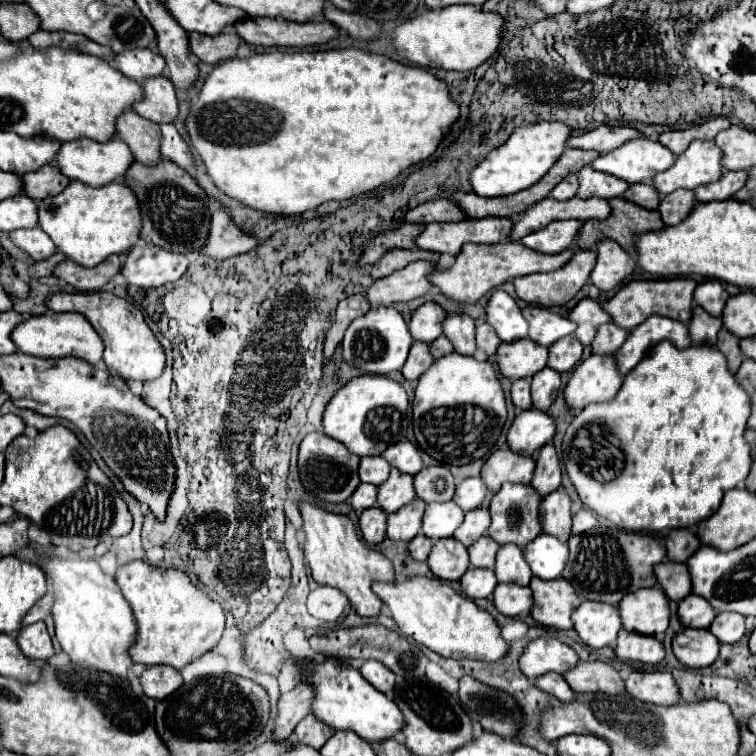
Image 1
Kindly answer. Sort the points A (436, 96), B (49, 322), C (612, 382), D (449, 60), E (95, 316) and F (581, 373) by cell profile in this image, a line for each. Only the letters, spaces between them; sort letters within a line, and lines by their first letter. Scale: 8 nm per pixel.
A
B
C F
D
E

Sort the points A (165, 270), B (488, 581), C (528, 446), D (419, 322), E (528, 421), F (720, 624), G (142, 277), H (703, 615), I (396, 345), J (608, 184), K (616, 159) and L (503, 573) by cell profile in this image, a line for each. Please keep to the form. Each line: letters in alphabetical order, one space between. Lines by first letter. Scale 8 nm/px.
A G
B
C E
D
F
H
I
J
K
L

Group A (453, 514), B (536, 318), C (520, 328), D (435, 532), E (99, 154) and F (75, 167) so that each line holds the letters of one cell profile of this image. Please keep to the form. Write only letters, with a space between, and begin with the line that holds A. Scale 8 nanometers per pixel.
A D
B
C
E F

